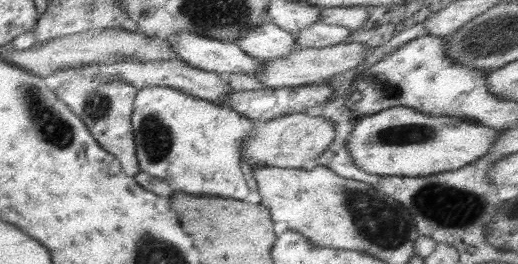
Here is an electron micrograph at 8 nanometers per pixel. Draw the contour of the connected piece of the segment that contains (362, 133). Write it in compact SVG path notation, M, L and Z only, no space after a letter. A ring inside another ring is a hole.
M396 106L358 119L346 137L346 148L360 170L382 176L426 176L453 171L486 155L500 130L458 121L452 116L430 116L414 108Z

